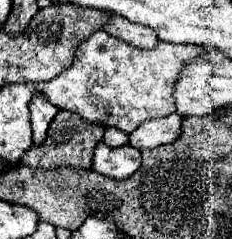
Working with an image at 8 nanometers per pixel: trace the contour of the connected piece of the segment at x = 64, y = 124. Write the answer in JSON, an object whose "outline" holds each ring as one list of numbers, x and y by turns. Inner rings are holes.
{"outline":[[58,110,54,120,50,122,46,140,38,146,28,148,28,152,22,156,20,164,30,166,30,168,44,168,44,170,52,170,58,166,76,166,78,170,90,168,94,148,102,140,102,136,104,136,104,124,88,122,88,120,80,118,78,114,68,112,68,110]]}

